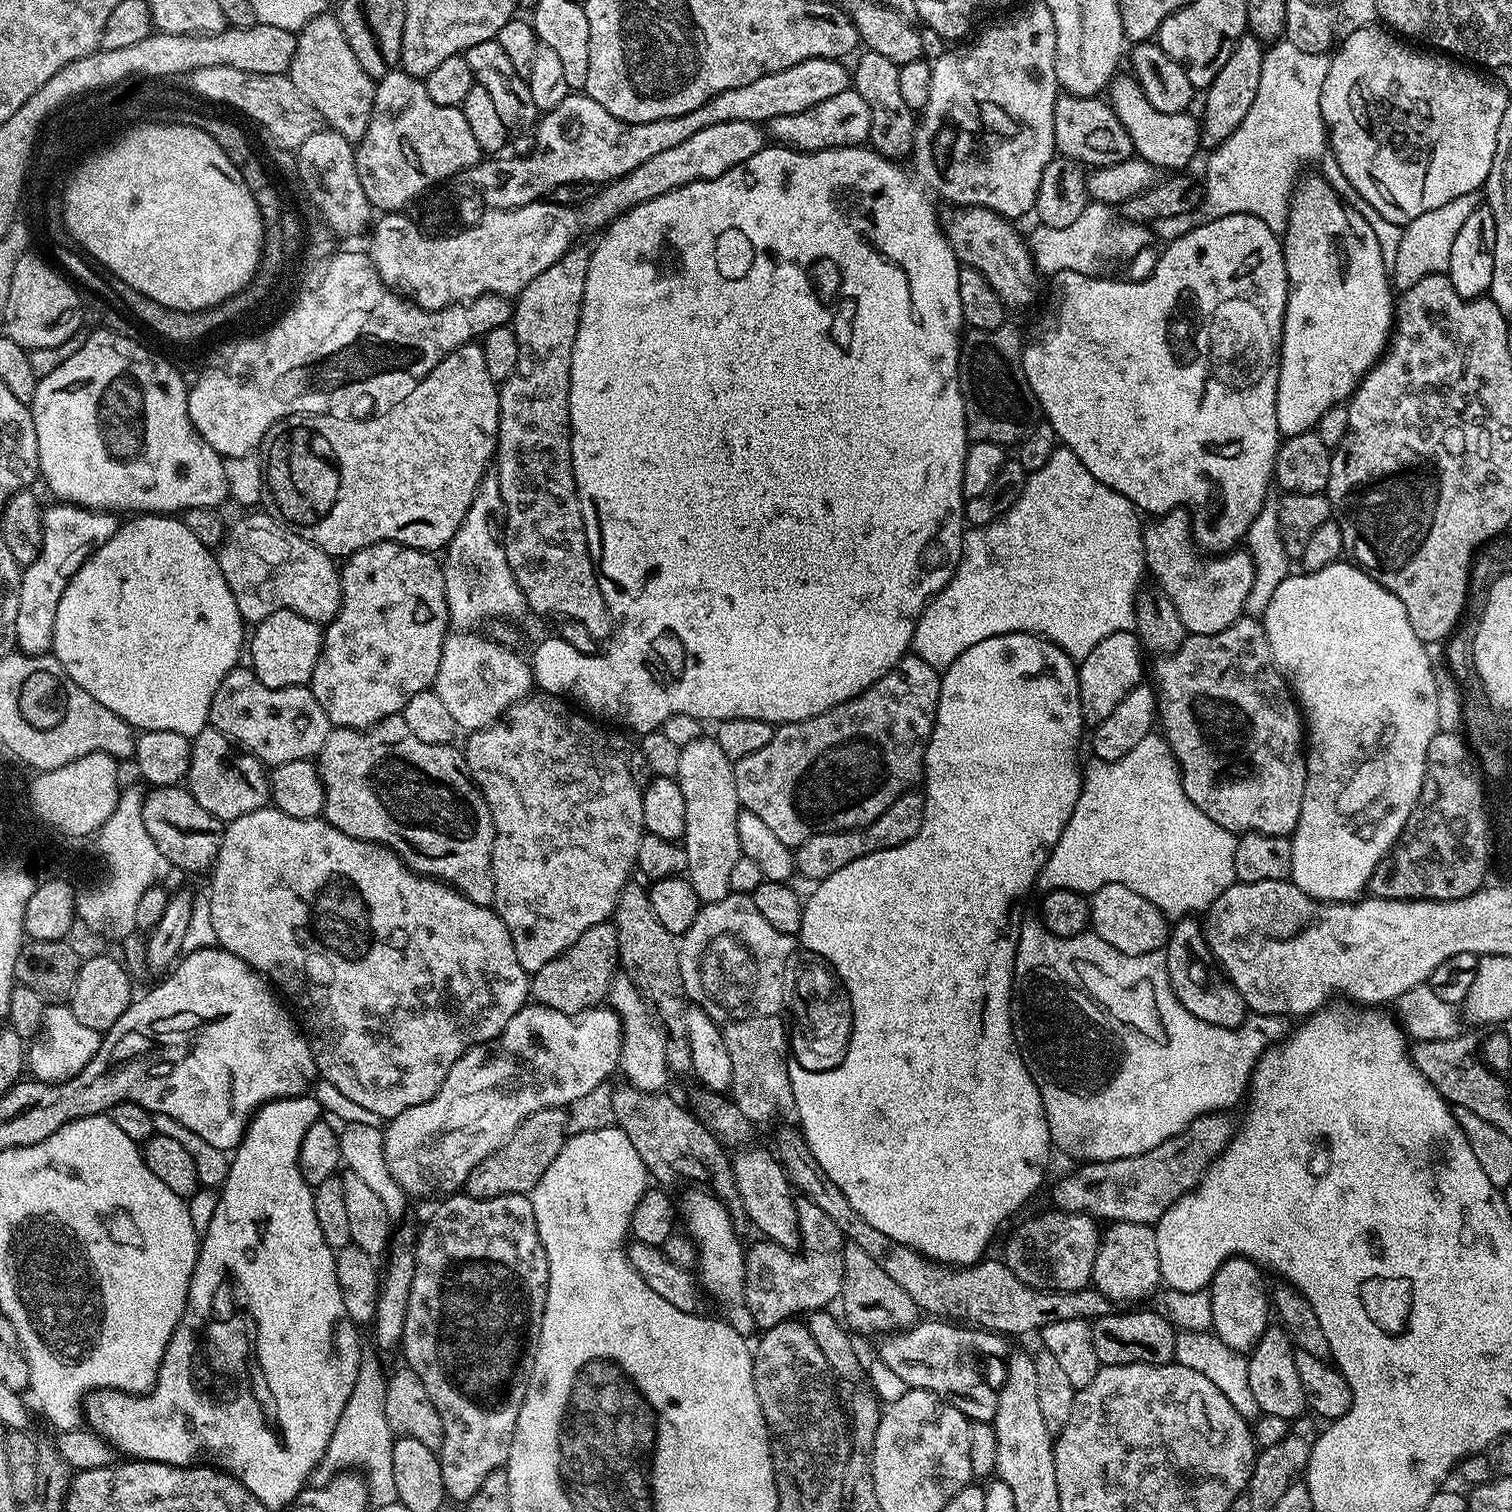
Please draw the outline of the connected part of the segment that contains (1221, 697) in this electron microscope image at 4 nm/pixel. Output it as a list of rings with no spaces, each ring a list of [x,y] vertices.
[[[1245,614],[1218,634],[1185,635],[1177,652],[1157,660],[1154,689],[1158,728],[1172,747],[1190,802],[1227,832],[1291,837],[1302,814],[1308,777],[1306,725],[1288,681],[1274,662],[1263,623]]]

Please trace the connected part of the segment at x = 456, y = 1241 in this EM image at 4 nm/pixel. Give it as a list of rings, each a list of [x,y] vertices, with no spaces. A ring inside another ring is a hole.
[[[452,1194],[441,1199],[436,1213],[428,1220],[428,1225],[418,1232],[414,1245],[416,1265],[414,1266],[414,1282],[410,1286],[410,1302],[406,1306],[406,1326],[404,1327],[403,1363],[422,1378],[422,1386],[426,1386],[426,1394],[430,1394],[430,1402],[434,1402],[434,1410],[438,1410],[438,1418],[442,1418],[442,1446],[438,1453],[442,1466],[442,1482],[444,1495],[449,1501],[466,1502],[478,1494],[482,1482],[491,1472],[501,1471],[508,1463],[510,1446],[514,1438],[514,1426],[518,1422],[518,1410],[524,1401],[528,1389],[528,1375],[532,1372],[532,1359],[536,1353],[536,1339],[540,1337],[540,1323],[546,1306],[546,1290],[548,1289],[548,1263],[546,1250],[542,1246],[542,1238],[538,1234],[538,1226],[534,1222],[534,1206],[525,1194],[506,1194],[489,1200],[479,1200],[467,1194]]]

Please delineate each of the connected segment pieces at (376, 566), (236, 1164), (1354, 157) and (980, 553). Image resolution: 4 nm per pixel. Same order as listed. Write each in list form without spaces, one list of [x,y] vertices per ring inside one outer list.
[[[383,540],[381,544],[371,544],[362,550],[353,552],[351,556],[343,561],[340,573],[340,608],[336,611],[336,619],[328,621],[322,632],[320,641],[320,653],[318,662],[312,671],[310,687],[318,706],[328,716],[329,725],[338,728],[373,728],[380,720],[388,716],[403,713],[406,702],[414,698],[414,694],[429,691],[436,683],[438,666],[442,658],[442,646],[445,636],[450,632],[450,621],[448,618],[448,599],[444,589],[444,570],[441,561],[430,552],[423,552],[417,548],[407,548],[404,544],[395,544],[389,540]]]
[[[312,1094],[272,1100],[258,1109],[231,1157],[228,1176],[219,1189],[217,1209],[214,1210],[208,1232],[200,1242],[200,1253],[190,1278],[184,1313],[166,1346],[166,1354],[162,1358],[154,1386],[143,1394],[120,1392],[117,1388],[98,1388],[88,1393],[82,1404],[82,1412],[90,1428],[103,1436],[119,1453],[125,1452],[125,1457],[177,1466],[211,1465],[227,1472],[229,1476],[239,1477],[246,1490],[269,1510],[283,1510],[297,1494],[303,1492],[309,1483],[308,1475],[315,1470],[316,1463],[324,1460],[330,1438],[338,1426],[338,1418],[352,1396],[362,1359],[360,1336],[356,1333],[359,1332],[358,1325],[352,1321],[350,1314],[346,1314],[342,1290],[338,1286],[336,1252],[326,1242],[326,1238],[322,1238],[322,1226],[318,1226],[318,1218],[314,1214],[314,1188],[300,1173],[299,1152],[303,1138],[321,1116],[320,1104]]]
[[[1369,26],[1362,30],[1354,30],[1354,34],[1350,34],[1350,38],[1343,40],[1331,53],[1326,70],[1326,82],[1322,82],[1322,118],[1325,128],[1328,129],[1330,151],[1338,160],[1342,173],[1346,174],[1346,179],[1353,187],[1355,195],[1372,206],[1382,218],[1403,226],[1414,218],[1422,218],[1426,210],[1438,210],[1438,206],[1450,202],[1450,198],[1462,198],[1462,194],[1480,192],[1487,185],[1490,166],[1494,162],[1494,150],[1498,146],[1498,126],[1502,126],[1502,114],[1506,114],[1510,96],[1502,85],[1483,80],[1479,76],[1481,73],[1475,67],[1465,66],[1447,55],[1437,54],[1432,50],[1419,52],[1418,49],[1411,48],[1416,46],[1405,42],[1399,35],[1383,27],[1380,27],[1381,29],[1376,27]]]
[[[1057,446],[1050,462],[1046,462],[1042,470],[1029,475],[1018,502],[1010,506],[1005,516],[989,524],[977,524],[965,531],[960,561],[950,582],[939,594],[929,599],[920,619],[916,621],[910,645],[911,655],[922,658],[922,662],[934,666],[937,670],[943,670],[949,668],[963,652],[970,650],[970,646],[986,642],[986,638],[994,638],[1007,632],[1030,632],[1052,640],[1073,662],[1079,662],[1086,658],[1086,654],[1090,654],[1090,650],[1094,650],[1094,646],[1098,646],[1098,642],[1102,642],[1102,638],[1110,638],[1110,634],[1115,632],[1133,631],[1136,626],[1136,593],[1142,588],[1140,579],[1146,576],[1144,528],[1139,518],[1141,519],[1136,505],[1130,503],[1122,493],[1115,492],[1110,486],[1098,482],[1098,478],[1094,478],[1094,474],[1090,474],[1088,467],[1080,461],[1078,454],[1074,454],[1069,448]]]

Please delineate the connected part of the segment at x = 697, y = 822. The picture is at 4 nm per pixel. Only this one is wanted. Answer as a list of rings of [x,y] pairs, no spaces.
[[[701,738],[681,747],[678,774],[674,779],[682,790],[682,798],[686,798],[686,830],[682,837],[688,859],[686,878],[694,886],[701,902],[713,904],[728,896],[730,873],[734,862],[738,862],[742,854],[738,842],[738,816],[741,806],[738,790],[734,786],[734,764],[726,758],[726,754],[722,754],[722,746],[718,746],[714,738]]]

